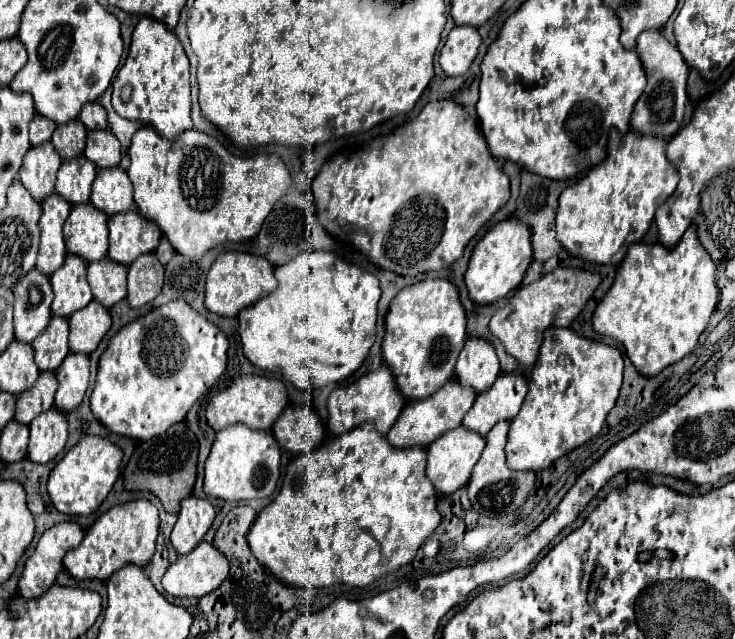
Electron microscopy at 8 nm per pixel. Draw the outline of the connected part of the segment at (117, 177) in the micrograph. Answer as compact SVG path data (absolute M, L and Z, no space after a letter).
M119 167L99 169L93 181L91 191L91 205L105 215L113 213L127 213L133 207L133 193L131 181L125 171Z

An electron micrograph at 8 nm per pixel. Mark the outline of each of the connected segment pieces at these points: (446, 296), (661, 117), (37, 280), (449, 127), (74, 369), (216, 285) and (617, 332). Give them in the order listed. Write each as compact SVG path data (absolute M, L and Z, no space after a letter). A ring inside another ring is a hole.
M425 279L403 287L391 301L381 343L383 363L393 373L395 385L405 399L425 399L453 377L465 339L465 311L457 287L447 279Z
M657 29L643 31L637 39L635 51L647 73L647 87L645 87L643 95L639 97L639 101L635 103L635 109L631 115L631 127L635 129L635 133L653 133L655 137L669 141L683 125L683 113L685 113L685 103L687 103L689 65L685 63L679 49L675 45L671 45Z
M29 271L13 289L15 293L15 339L31 343L51 321L53 291L49 277Z
M431 101L431 103L427 103L423 107L423 111L415 119L407 121L405 127L395 129L391 135L379 137L371 145L367 145L367 147L363 147L359 151L331 155L325 161L323 169L317 173L315 181L313 181L313 197L315 197L315 205L317 205L319 223L333 237L347 237L363 255L367 255L377 267L381 267L385 271L393 271L393 273L405 275L405 277L415 277L419 273L445 269L445 267L449 267L453 261L457 261L463 255L463 249L477 235L477 231L507 203L507 199L509 199L509 177L503 173L501 163L489 153L483 133L481 131L477 133L477 123L473 121L473 125L471 125L469 113L459 103L455 103L455 101ZM407 207L409 207L409 215L399 215Z
M69 353L55 375L59 381L55 407L63 413L69 413L79 407L85 397L89 383L89 357L85 353Z
M225 251L215 259L215 265L207 273L205 307L221 317L237 317L245 307L255 305L263 295L273 293L275 287L277 281L273 277L273 265L269 265L269 261L249 253Z
M689 227L675 249L667 249L661 243L635 243L629 247L623 263L617 269L611 289L599 301L593 313L593 329L599 335L619 341L635 369L645 377L653 377L695 349L699 335L705 331L709 317L717 307L717 301L719 289L715 285L715 263L697 241L695 227Z

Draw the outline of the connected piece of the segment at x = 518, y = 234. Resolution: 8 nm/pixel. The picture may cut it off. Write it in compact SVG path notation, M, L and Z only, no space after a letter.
M511 217L497 223L493 229L485 233L485 237L475 245L469 267L465 271L465 283L469 289L469 297L479 305L489 305L503 299L507 293L519 287L527 267L533 261L531 251L531 231L525 223Z

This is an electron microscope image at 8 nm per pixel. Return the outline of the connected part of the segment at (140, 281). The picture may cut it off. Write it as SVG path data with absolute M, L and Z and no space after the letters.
M145 253L129 265L129 293L127 303L131 307L143 307L153 301L163 287L163 265L155 253Z

